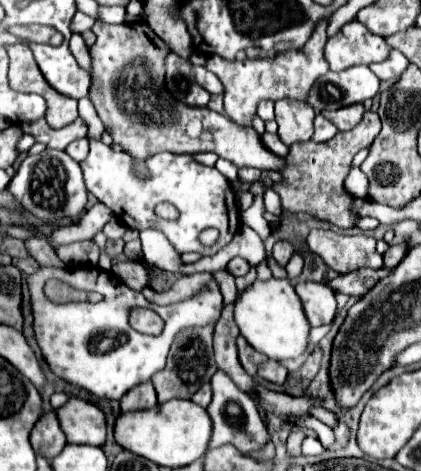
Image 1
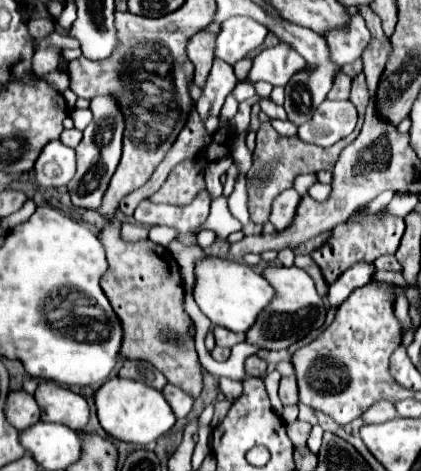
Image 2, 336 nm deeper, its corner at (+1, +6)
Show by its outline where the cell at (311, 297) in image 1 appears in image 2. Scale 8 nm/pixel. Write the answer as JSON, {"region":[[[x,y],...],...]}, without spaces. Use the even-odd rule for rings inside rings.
{"region":[[[269,266],[265,268],[263,276],[275,286],[275,298],[271,300],[271,306],[263,310],[259,316],[259,322],[247,332],[247,342],[257,344],[265,350],[283,350],[295,344],[297,340],[305,338],[311,330],[317,330],[325,322],[325,304],[323,298],[315,290],[315,282],[309,278],[309,274],[297,266],[285,268],[285,266]]]}

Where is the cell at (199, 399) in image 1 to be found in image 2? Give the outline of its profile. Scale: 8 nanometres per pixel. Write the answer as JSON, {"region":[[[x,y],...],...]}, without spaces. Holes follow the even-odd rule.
{"region":[[[167,384],[167,386],[163,388],[163,394],[165,394],[167,402],[171,404],[171,408],[175,410],[175,416],[177,416],[177,418],[185,418],[185,416],[193,410],[193,404],[195,404],[193,396],[187,394],[187,392],[183,392],[181,388],[177,388],[177,386],[173,386],[173,384]]]}

